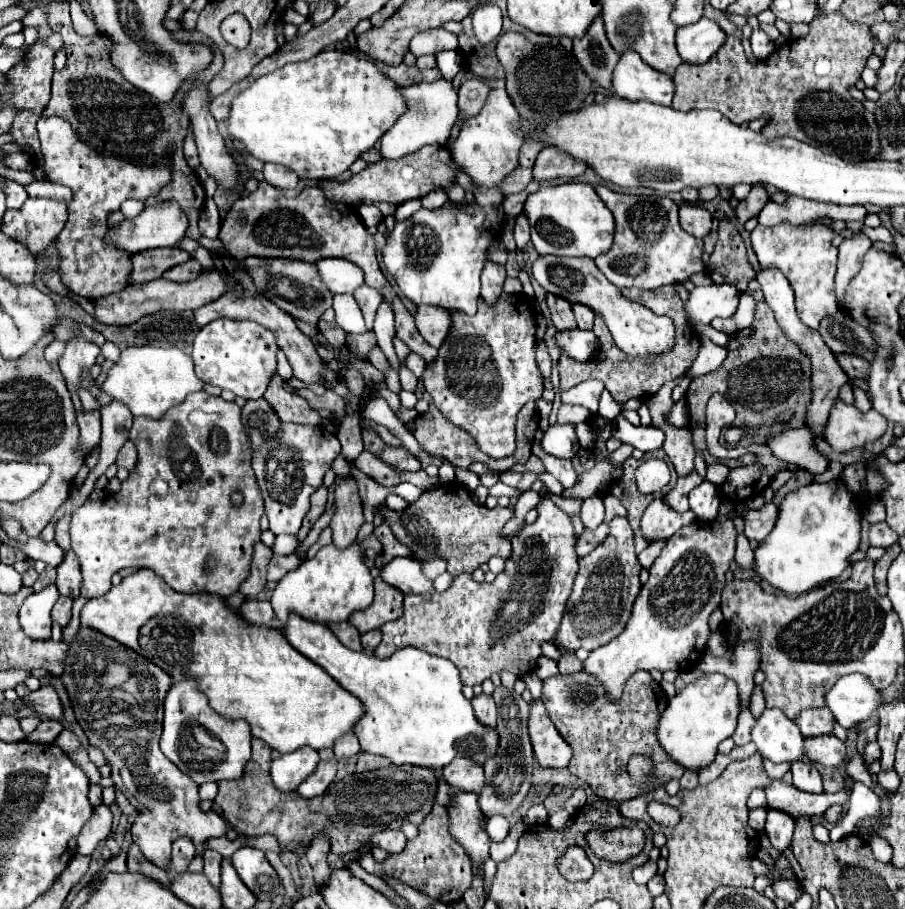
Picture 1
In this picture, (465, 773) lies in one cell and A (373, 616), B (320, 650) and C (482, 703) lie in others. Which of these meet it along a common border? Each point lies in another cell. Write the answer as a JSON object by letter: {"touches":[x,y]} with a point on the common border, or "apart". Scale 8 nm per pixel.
{"A":"apart","B":{"touches":[462,756]},"C":"apart"}

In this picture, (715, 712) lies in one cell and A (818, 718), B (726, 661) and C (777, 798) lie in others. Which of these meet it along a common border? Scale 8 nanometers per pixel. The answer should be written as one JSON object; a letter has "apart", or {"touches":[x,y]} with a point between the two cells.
{"A":"apart","B":{"touches":[731,680]},"C":"apart"}

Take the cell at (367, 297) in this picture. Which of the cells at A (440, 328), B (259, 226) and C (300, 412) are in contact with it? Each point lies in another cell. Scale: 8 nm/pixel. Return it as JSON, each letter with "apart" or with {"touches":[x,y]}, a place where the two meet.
{"A":"apart","B":{"touches":[375,290]},"C":"apart"}

